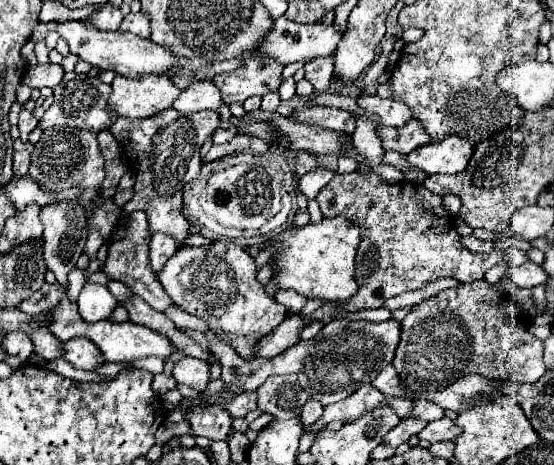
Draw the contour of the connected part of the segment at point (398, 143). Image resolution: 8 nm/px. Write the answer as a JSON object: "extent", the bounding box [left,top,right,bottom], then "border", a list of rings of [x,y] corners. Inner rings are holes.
{"extent":[376,119,432,155],"border":[[[410,119],[402,127],[384,127],[382,125],[376,129],[376,133],[382,139],[386,151],[398,151],[402,155],[408,155],[412,149],[432,141],[428,137],[426,129],[416,119]]]}

